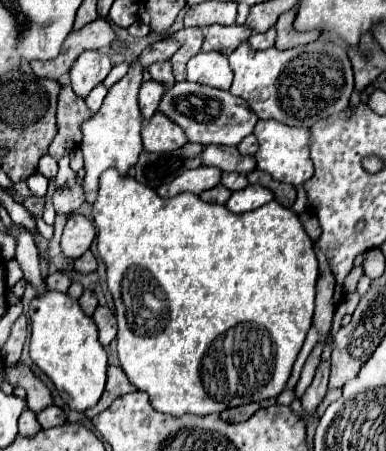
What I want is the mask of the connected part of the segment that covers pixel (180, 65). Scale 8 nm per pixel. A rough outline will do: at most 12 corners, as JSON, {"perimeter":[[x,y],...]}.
{"perimeter":[[181,29],[181,49],[171,57],[175,81],[185,79],[187,61],[201,51],[201,29]]}

